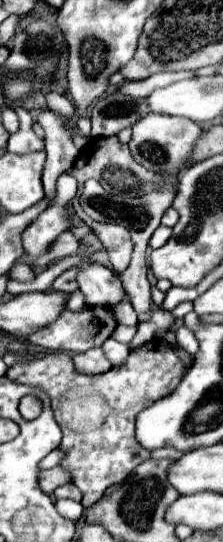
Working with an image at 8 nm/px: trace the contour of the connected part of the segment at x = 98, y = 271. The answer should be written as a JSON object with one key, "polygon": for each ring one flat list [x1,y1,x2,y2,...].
{"polygon":[[100,263,84,267,78,273,78,285,86,297,86,305,104,305,110,309,126,297,120,277]]}

